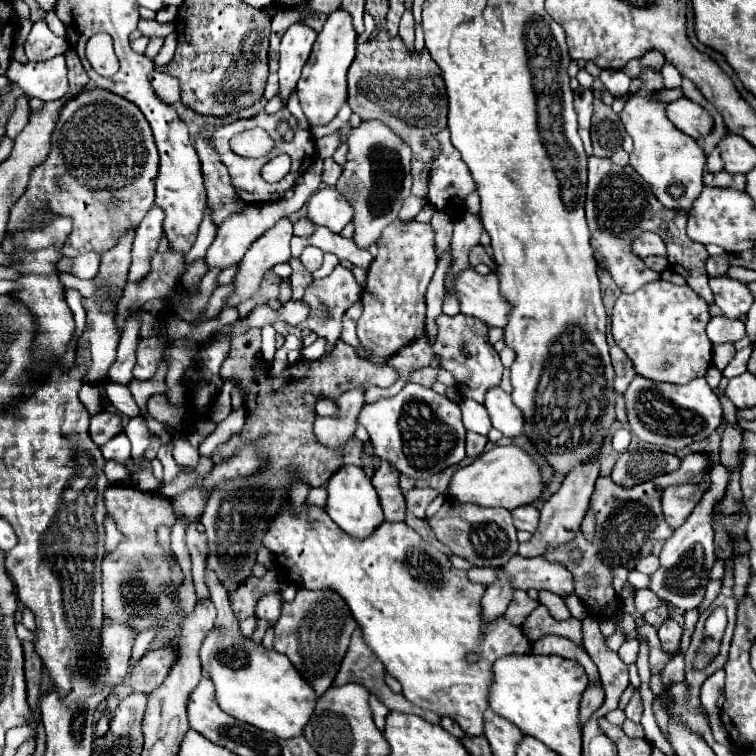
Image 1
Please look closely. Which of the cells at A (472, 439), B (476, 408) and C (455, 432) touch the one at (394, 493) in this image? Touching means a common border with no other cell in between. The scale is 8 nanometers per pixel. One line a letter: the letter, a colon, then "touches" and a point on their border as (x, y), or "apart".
A: apart
B: apart
C: touches (391, 464)

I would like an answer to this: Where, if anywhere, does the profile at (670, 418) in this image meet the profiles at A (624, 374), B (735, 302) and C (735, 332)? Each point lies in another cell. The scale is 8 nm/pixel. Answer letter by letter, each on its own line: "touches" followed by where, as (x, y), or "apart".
A: touches (629, 383)
B: apart
C: apart

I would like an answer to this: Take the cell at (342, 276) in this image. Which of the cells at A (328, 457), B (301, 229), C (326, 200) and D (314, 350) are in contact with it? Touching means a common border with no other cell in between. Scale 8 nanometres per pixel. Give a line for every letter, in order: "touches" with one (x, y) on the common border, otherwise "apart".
A: touches (333, 345)
B: apart
C: apart
D: touches (325, 340)

